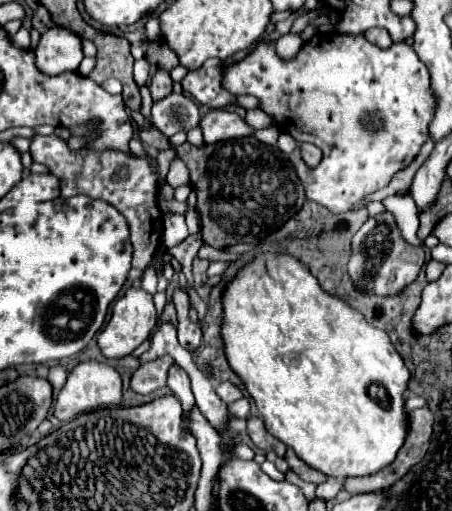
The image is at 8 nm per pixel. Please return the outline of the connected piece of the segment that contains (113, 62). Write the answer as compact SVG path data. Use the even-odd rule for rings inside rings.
M98 32L90 38L96 48L98 48L98 56L96 56L96 68L90 72L90 78L94 82L104 82L106 78L118 78L124 86L122 96L124 102L130 106L130 110L140 112L142 100L140 100L140 88L134 82L132 76L132 66L134 66L134 58L130 54L130 44L126 38L122 36L114 36L114 34L106 34L106 32Z

